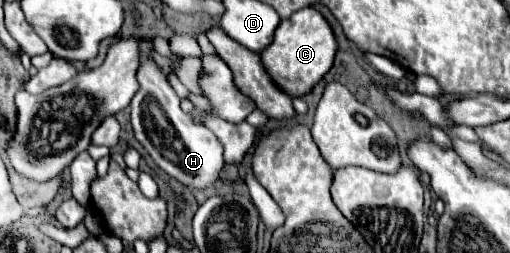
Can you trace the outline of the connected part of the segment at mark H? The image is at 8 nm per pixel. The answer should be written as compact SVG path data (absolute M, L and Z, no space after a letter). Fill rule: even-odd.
M142 44L144 56L142 56L142 68L138 70L140 90L130 104L134 138L142 144L142 148L148 152L154 164L170 178L178 180L190 190L210 188L220 180L220 172L224 168L222 142L210 128L196 124L190 114L182 112L178 94L172 90L166 76L148 62L146 48L150 48L150 44Z

